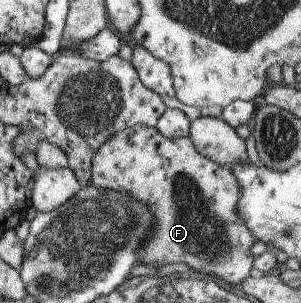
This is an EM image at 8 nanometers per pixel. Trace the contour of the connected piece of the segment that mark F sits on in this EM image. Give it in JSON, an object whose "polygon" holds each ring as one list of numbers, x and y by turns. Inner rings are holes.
{"polygon":[[134,125,124,127,111,135,93,155,91,162,91,184,95,189,109,189,113,193,129,195,131,199,147,205,153,215,151,233,137,249,139,265,159,268,173,263,184,263,191,272,213,275,227,285,237,287,254,272,253,258,249,249,256,242,249,229,235,215,235,203,239,199,239,185,230,168,219,165,193,147,188,136,179,138,163,137,154,127]]}

